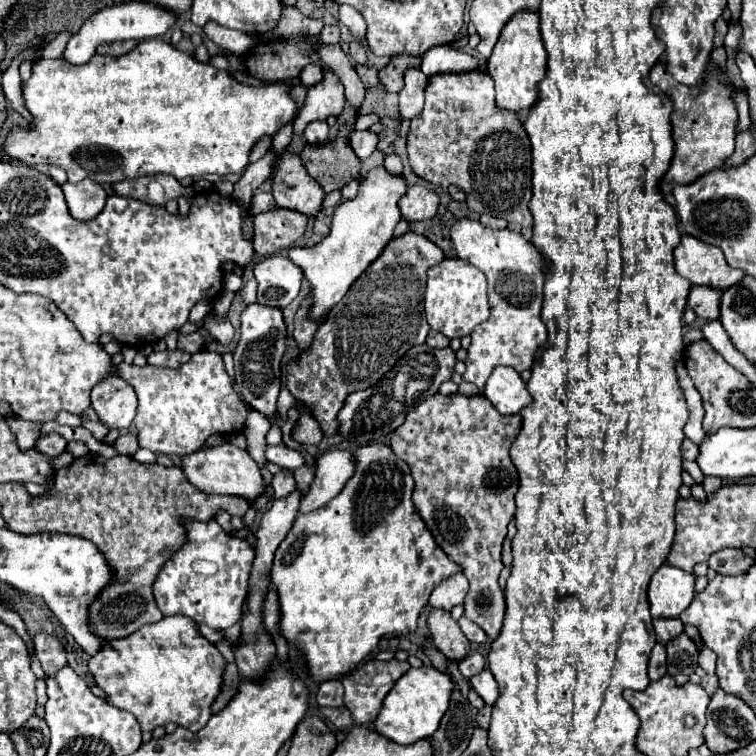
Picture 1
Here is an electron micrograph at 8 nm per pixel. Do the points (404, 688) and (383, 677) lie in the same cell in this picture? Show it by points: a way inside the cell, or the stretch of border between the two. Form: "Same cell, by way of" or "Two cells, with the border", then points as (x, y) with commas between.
Two cells, with the border (374, 723), (378, 719), (379, 711), (382, 710), (384, 698), (386, 698), (388, 692), (394, 687), (394, 684), (396, 684), (396, 682), (411, 667)

